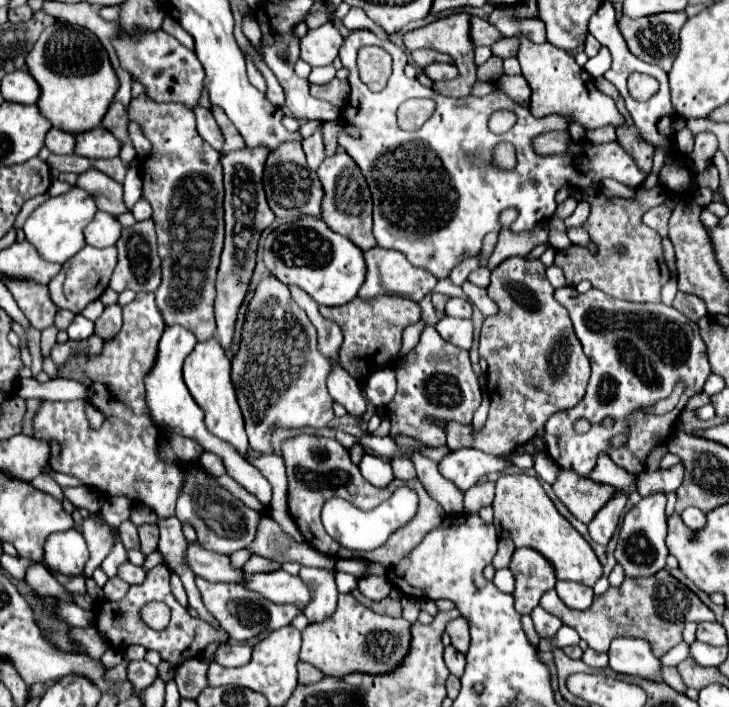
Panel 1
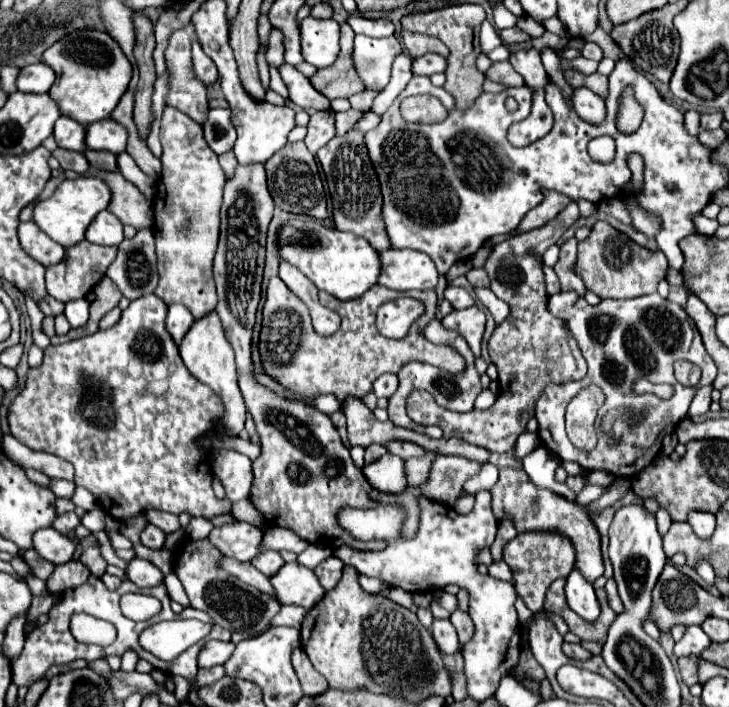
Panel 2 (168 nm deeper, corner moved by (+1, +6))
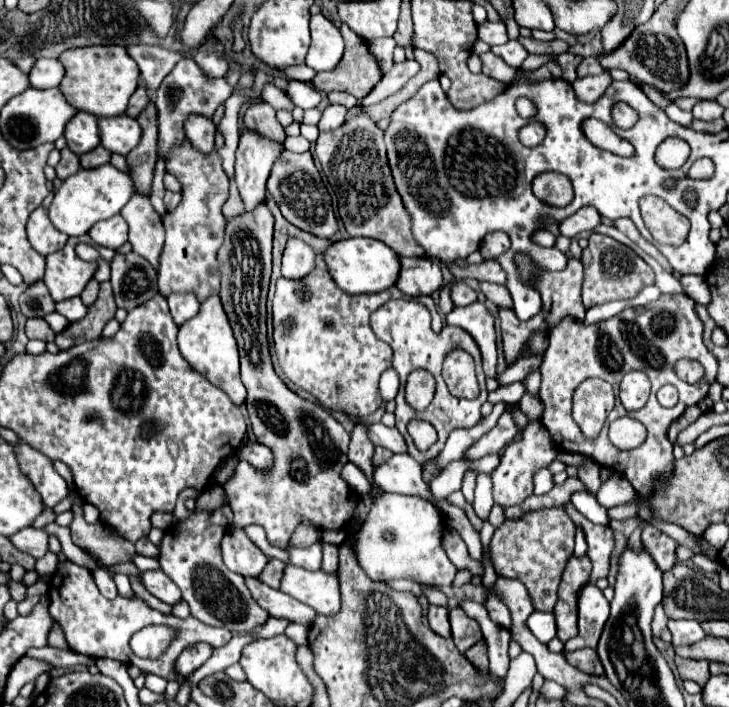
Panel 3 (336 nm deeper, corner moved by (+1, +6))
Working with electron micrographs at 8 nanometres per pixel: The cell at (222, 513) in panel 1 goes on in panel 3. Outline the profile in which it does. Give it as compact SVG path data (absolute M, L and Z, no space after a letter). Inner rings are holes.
M227 530L221 550L223 550L223 562L227 564L227 568L245 578L247 576L259 578L259 574L267 564L267 556L247 538L245 532L239 532L239 530Z

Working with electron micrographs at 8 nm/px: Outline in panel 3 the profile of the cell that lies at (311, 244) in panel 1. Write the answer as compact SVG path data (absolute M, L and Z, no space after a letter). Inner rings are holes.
M347 238L347 240L335 242L327 248L325 262L335 284L343 288L347 294L377 294L393 286L401 270L397 252L373 238Z

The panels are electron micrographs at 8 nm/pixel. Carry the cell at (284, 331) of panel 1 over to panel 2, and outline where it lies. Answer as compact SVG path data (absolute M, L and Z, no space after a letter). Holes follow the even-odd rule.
M273 276L267 286L267 298L263 304L263 322L259 334L259 354L261 366L265 374L269 374L277 384L281 384L291 396L299 398L301 402L313 400L323 394L335 394L339 400L344 400L350 394L363 398L373 388L373 380L379 374L399 370L411 360L423 360L435 364L439 368L459 372L463 370L463 358L453 348L441 348L423 338L423 328L435 318L437 312L437 296L435 290L425 292L397 292L385 286L375 284L363 296L355 300L335 300L335 296L319 291L319 302L326 307L339 312L341 328L329 338L319 336L311 326L311 316L307 306L293 296L293 292L283 284L279 276ZM411 296L423 302L425 314L411 326L409 334L401 340L385 338L379 334L375 326L377 308L385 302Z

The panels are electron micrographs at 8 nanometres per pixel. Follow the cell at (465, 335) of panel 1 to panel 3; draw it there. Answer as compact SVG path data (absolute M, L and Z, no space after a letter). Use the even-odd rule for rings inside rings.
M473 302L469 306L463 308L453 308L451 314L447 314L447 324L451 326L459 326L463 330L467 330L475 342L479 344L479 350L483 354L483 370L487 378L497 378L497 342L495 342L495 318L491 316L491 312L481 304L481 302Z

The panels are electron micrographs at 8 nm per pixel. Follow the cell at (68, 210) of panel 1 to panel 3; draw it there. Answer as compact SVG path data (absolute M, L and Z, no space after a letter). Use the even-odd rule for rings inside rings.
M107 164L93 170L81 168L77 174L69 176L55 192L53 204L49 206L49 218L59 232L65 232L67 236L81 236L87 234L95 222L119 214L133 194L135 194L135 184L131 174L121 172L115 166Z

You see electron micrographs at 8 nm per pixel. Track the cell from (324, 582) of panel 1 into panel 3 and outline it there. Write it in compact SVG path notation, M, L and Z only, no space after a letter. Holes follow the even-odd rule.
M321 540L323 546L323 570L325 572L337 572L337 564L339 564L339 546L335 544L327 544Z

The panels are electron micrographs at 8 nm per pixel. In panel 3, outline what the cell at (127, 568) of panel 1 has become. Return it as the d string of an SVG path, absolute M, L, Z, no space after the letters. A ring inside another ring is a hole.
M161 570L143 572L143 584L155 598L159 598L165 604L173 606L173 604L181 602L181 590L171 580L167 580L167 576L163 576Z

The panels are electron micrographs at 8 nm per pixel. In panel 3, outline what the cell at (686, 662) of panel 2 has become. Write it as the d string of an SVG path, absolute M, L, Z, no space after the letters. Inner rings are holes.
M675 656L675 666L683 680L695 680L699 686L705 686L705 682L709 680L709 662L707 660L691 660L691 658Z

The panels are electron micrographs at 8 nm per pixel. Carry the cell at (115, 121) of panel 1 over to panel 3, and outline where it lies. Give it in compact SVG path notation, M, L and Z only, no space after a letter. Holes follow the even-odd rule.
M141 82L139 84L139 88L135 90L135 94L131 96L131 100L129 100L129 108L127 108L127 116L139 116L145 108L147 108L147 104L149 104L149 96L147 96L147 86L145 86L145 82Z

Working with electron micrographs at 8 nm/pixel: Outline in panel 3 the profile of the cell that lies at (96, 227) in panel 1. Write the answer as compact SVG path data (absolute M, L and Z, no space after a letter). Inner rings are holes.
M113 216L109 220L101 220L99 224L95 224L89 230L89 236L93 238L95 244L117 250L119 246L123 246L127 242L127 222L123 220L123 216Z

